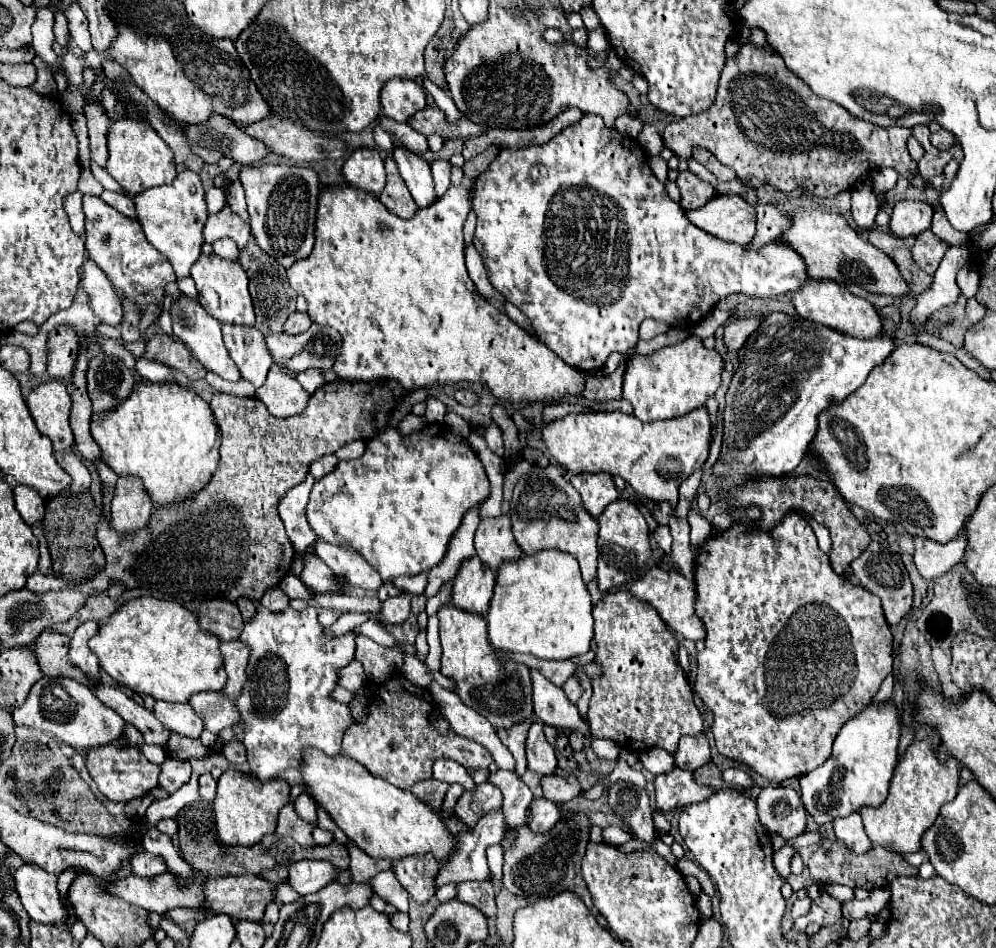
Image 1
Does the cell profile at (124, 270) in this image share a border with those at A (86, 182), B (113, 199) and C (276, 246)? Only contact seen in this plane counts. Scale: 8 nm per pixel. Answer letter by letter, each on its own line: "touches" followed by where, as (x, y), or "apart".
A: touches (91, 194)
B: touches (115, 208)
C: apart

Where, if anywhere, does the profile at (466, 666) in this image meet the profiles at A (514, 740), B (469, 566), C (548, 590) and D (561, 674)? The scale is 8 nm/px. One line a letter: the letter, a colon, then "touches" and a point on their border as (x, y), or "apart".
A: touches (515, 724)
B: touches (467, 610)
C: touches (489, 639)
D: touches (526, 665)

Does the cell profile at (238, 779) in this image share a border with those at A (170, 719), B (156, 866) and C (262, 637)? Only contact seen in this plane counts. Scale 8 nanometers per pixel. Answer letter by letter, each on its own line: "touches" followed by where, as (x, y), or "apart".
A: apart
B: apart
C: touches (261, 779)

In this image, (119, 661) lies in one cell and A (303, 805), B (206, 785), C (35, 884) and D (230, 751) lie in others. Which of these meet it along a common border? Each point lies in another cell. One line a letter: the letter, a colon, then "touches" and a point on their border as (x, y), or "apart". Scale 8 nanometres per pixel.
A: apart
B: apart
C: apart
D: apart

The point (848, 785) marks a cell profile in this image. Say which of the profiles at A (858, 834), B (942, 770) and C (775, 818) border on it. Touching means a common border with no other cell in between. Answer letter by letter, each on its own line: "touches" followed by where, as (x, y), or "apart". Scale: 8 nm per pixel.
A: touches (845, 816)
B: touches (887, 793)
C: touches (802, 804)

